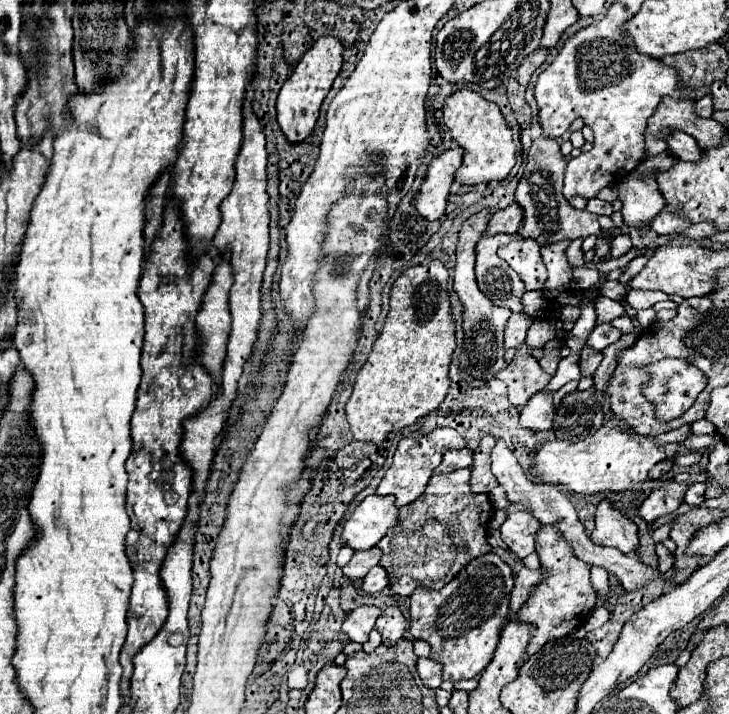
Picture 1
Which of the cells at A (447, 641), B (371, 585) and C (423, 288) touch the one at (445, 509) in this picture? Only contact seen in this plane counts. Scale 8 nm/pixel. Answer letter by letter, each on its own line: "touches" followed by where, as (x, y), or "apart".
A: touches (451, 578)
B: touches (386, 572)
C: apart

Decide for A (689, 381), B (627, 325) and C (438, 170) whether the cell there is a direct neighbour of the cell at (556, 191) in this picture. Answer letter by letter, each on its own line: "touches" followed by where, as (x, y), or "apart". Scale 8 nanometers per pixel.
A: apart
B: apart
C: apart

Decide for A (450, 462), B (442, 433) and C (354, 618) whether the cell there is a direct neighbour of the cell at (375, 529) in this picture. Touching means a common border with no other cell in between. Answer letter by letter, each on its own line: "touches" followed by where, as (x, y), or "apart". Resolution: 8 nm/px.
A: apart
B: touches (389, 494)
C: apart

